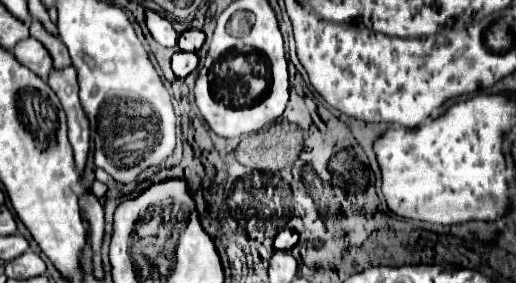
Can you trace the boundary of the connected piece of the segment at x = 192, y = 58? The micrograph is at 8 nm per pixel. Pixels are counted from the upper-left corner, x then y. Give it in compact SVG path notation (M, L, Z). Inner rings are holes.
M176 52L172 56L172 70L178 78L186 78L198 66L198 54L194 52Z

